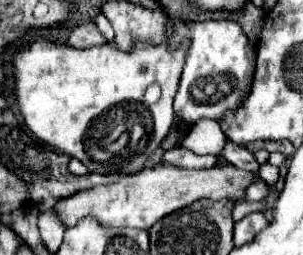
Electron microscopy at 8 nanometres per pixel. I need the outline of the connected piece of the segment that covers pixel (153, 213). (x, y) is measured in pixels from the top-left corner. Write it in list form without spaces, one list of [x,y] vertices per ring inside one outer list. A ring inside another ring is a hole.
[[[158,164],[156,168],[144,168],[138,174],[122,176],[122,180],[94,186],[90,190],[76,192],[72,196],[66,196],[58,200],[54,206],[58,220],[72,228],[80,218],[96,218],[104,228],[152,228],[158,220],[168,216],[174,210],[180,210],[188,204],[192,204],[198,198],[228,198],[228,200],[240,200],[246,186],[252,180],[252,172],[238,170],[234,166],[214,166],[210,170],[180,170],[174,166]]]

